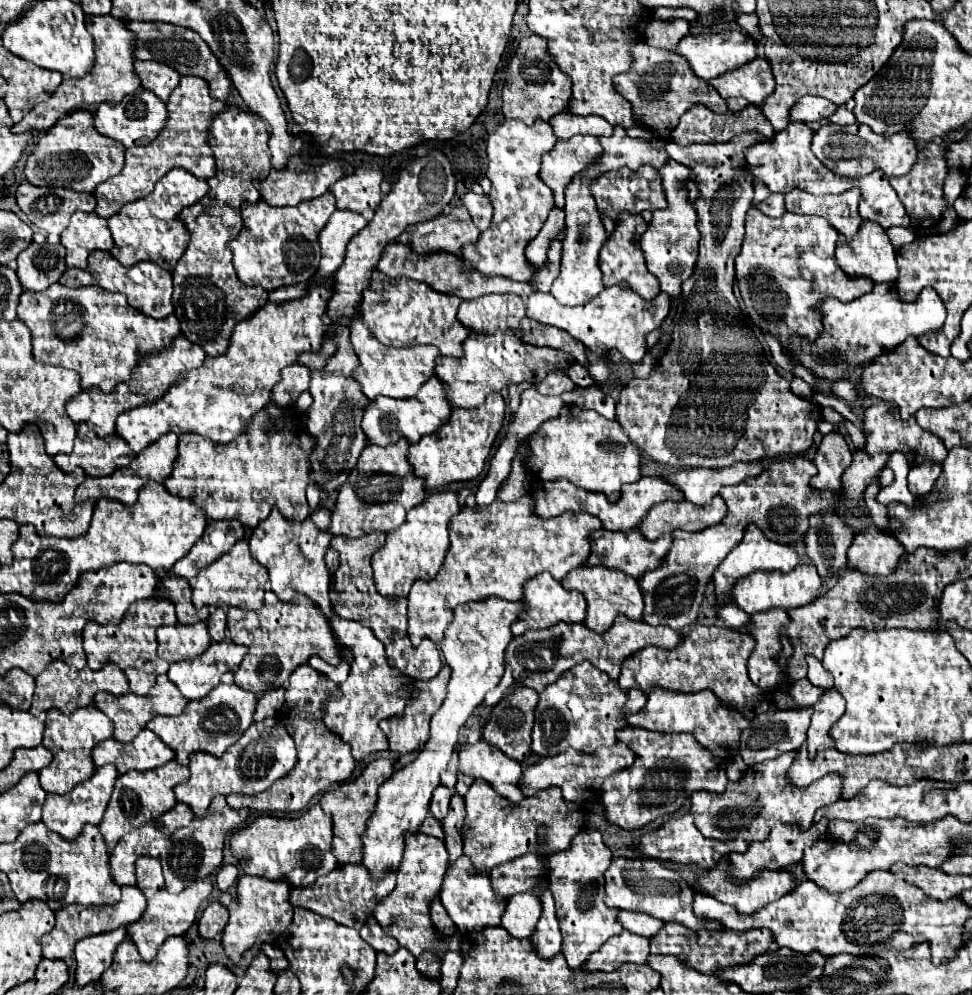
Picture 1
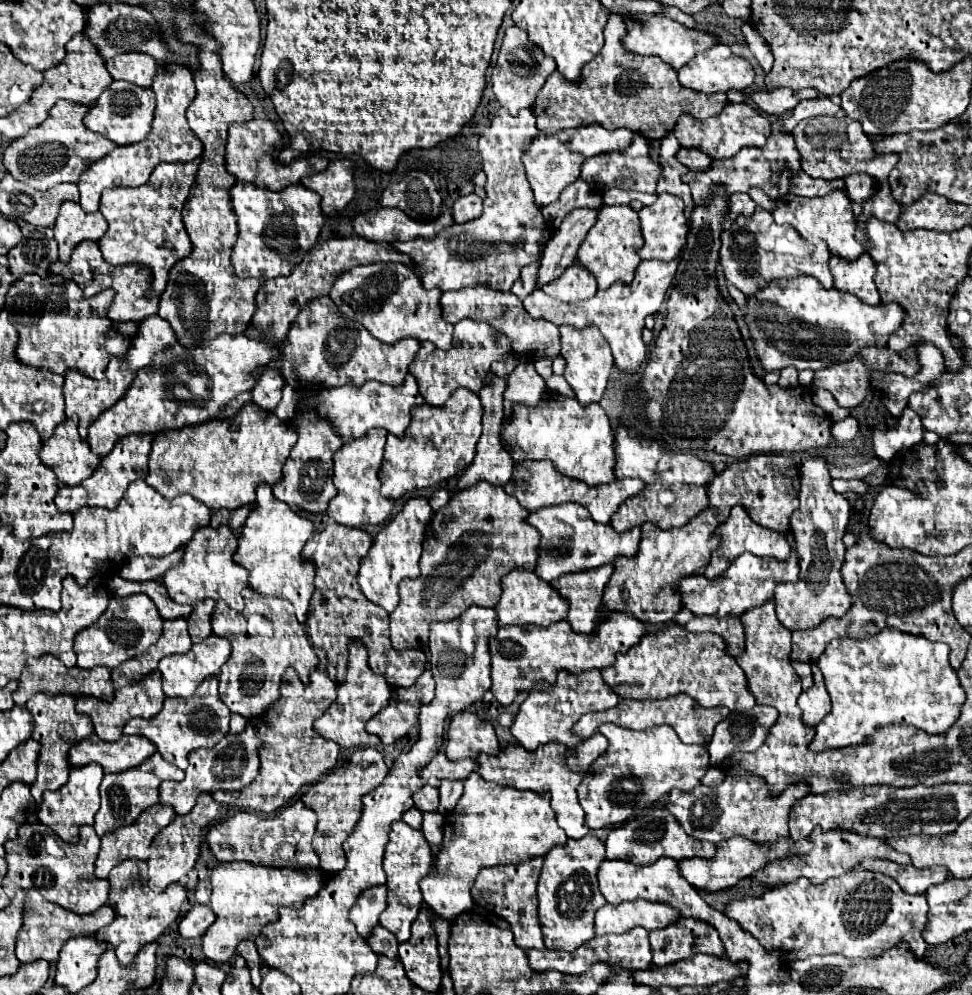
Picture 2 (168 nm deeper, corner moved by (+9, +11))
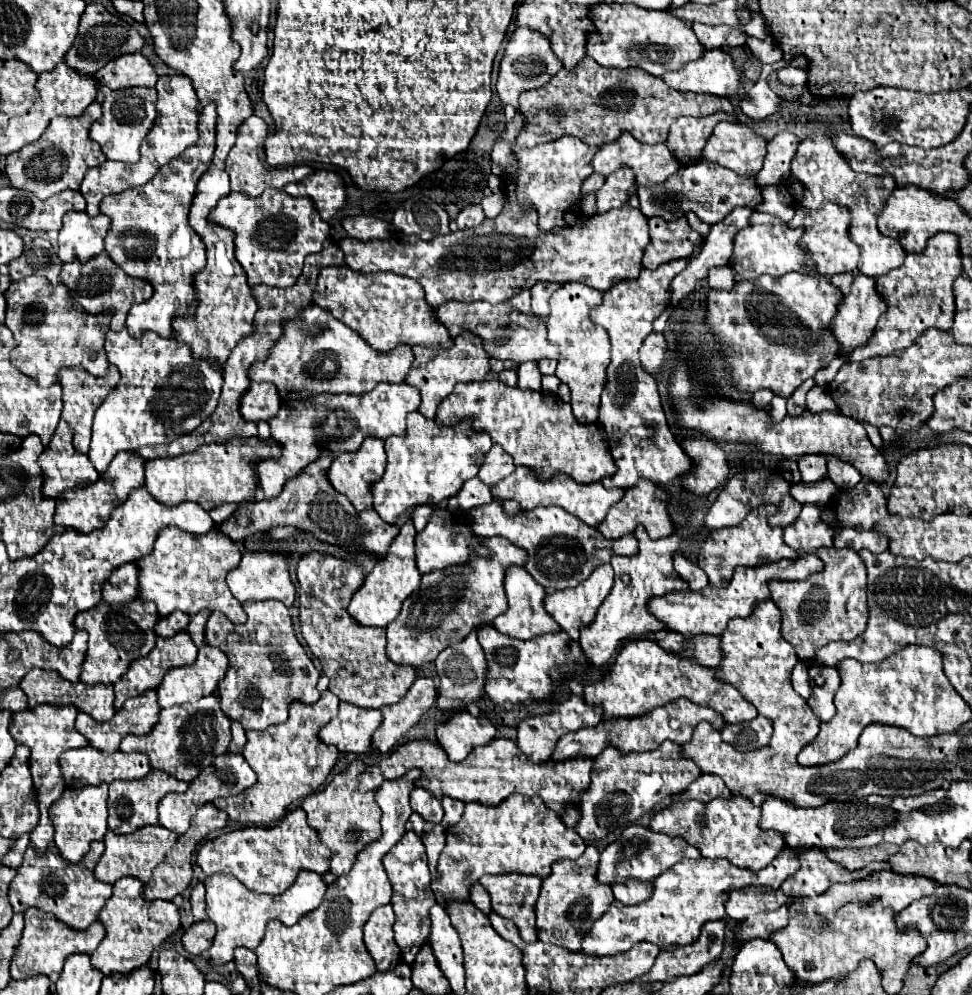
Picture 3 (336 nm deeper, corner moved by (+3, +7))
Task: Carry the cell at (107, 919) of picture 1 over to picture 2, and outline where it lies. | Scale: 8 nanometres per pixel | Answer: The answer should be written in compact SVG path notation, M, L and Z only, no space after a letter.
M27 890L25 908L23 908L23 926L17 936L15 956L21 964L35 962L35 960L47 960L47 962L55 964L59 958L61 946L69 938L93 936L109 922L113 922L113 910L109 910L109 906L103 906L101 910L97 910L97 914L77 916L77 914L69 914L67 910L61 910L59 906L53 906L51 902L45 902L45 898L41 898L41 894L37 894L37 890Z

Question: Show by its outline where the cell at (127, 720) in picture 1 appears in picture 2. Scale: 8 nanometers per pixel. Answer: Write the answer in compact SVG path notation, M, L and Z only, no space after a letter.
M157 670L153 674L147 674L141 682L133 684L133 686L125 686L121 690L115 692L115 698L107 704L107 702L101 702L101 700L95 700L95 698L77 698L77 706L75 710L79 714L87 714L93 722L93 730L95 734L105 740L105 742L113 742L117 738L121 738L123 734L123 726L135 718L135 716L141 716L141 718L153 718L161 706L163 706L163 700L165 700L165 694L161 690L161 674L157 674Z

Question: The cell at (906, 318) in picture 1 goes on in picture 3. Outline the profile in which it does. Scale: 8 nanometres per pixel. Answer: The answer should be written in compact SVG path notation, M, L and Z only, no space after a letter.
M789 272L781 278L761 276L757 280L737 282L731 292L711 290L707 298L707 320L713 324L713 332L721 338L721 344L729 354L727 366L731 368L731 376L739 390L755 392L761 388L771 388L775 394L789 398L803 380L815 376L835 358L839 342L831 338L831 330L827 330L827 326L831 326L831 318L835 318L839 302L843 302L843 294L839 294L839 290L835 290L825 276L815 278Z

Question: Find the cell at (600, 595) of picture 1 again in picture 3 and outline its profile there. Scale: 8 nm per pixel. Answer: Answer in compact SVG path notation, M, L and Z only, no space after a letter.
M611 564L599 566L587 578L575 586L575 590L555 590L545 598L545 610L573 640L579 638L579 630L593 622L597 608L605 600L613 586Z

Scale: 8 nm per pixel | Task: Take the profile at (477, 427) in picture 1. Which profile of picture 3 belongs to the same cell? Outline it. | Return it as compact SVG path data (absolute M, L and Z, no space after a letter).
M419 412L407 416L405 438L387 438L387 470L379 482L373 484L373 506L379 516L393 524L405 510L419 504L439 504L455 496L463 482L477 476L485 452L491 448L489 434L471 430L471 422L457 422L455 426L439 426L439 422L423 418Z

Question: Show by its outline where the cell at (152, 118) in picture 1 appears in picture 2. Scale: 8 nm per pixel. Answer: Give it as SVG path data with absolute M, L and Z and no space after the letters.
M111 82L109 88L101 94L101 98L95 102L95 106L91 106L83 122L89 130L109 138L117 146L127 146L147 138L151 130L153 110L155 110L155 94L151 88L133 86L129 82Z

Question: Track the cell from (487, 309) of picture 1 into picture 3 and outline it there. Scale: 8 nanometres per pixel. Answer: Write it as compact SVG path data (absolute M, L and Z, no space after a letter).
M447 302L435 310L439 322L449 330L449 334L455 338L461 334L461 330L469 330L483 338L483 346L491 358L499 360L515 360L517 364L523 364L527 360L539 362L545 356L555 356L553 346L547 340L547 328L541 318L521 314L509 306L491 306L487 302L453 302L451 308L447 308Z

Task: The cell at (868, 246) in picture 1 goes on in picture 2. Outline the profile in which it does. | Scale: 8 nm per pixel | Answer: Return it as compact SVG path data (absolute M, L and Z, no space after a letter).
M861 254L861 258L857 258L857 262L839 262L837 258L831 258L829 262L829 270L833 274L835 280L835 288L841 292L851 292L857 298L861 298L867 304L881 304L877 286L873 282L873 274L875 274L873 260L869 254Z

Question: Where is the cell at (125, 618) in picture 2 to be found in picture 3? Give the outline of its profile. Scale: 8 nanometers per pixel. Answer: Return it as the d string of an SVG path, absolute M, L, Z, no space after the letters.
M137 598L125 604L107 604L101 602L99 606L85 610L83 614L75 616L75 626L89 632L89 650L83 662L81 682L85 684L115 684L131 666L133 660L147 656L149 650L155 646L155 622L159 614L155 614L155 606L151 602L139 602Z

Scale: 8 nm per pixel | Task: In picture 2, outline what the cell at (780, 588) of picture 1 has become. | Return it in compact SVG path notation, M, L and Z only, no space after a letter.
M793 550L787 560L777 558L759 558L749 552L741 554L731 562L731 566L715 580L709 580L705 576L689 576L673 588L681 596L681 606L691 610L695 616L741 616L745 610L751 610L755 606L765 604L767 600L773 600L773 590L777 582L797 582L799 578L799 556Z

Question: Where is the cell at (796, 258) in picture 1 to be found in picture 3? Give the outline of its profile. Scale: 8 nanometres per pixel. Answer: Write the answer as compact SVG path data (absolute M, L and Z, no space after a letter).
M753 212L749 228L743 228L735 236L735 248L733 256L729 260L731 268L735 270L735 280L757 280L763 274L769 276L783 276L787 272L803 272L807 274L809 270L797 262L797 254L805 254L803 248L799 246L799 241L803 236L802 228L785 228L785 222L771 216L771 214L761 214Z

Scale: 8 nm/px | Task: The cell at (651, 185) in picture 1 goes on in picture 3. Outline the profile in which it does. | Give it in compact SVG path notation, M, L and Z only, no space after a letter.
M623 134L619 140L611 142L611 144L603 144L599 148L599 152L595 154L591 166L595 168L595 172L609 176L613 172L617 172L619 168L631 168L635 172L635 184L637 186L645 186L645 188L653 188L663 184L671 174L677 172L677 162L673 158L673 154L667 150L665 144L655 144L655 146L647 146L635 138L631 138L631 134Z

